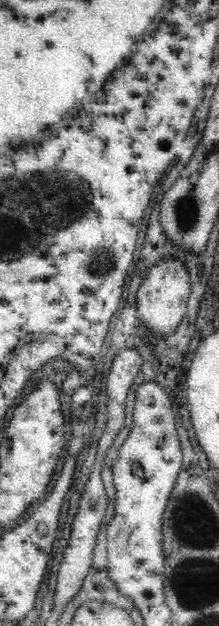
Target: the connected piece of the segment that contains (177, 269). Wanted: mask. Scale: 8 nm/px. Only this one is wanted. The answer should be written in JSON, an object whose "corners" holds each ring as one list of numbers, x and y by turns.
{"corners":[[174,258,174,260,158,261,156,266,150,268,138,290,138,320,153,332,154,336,158,338,166,334,170,336,186,314,190,288,190,277,182,260]]}

